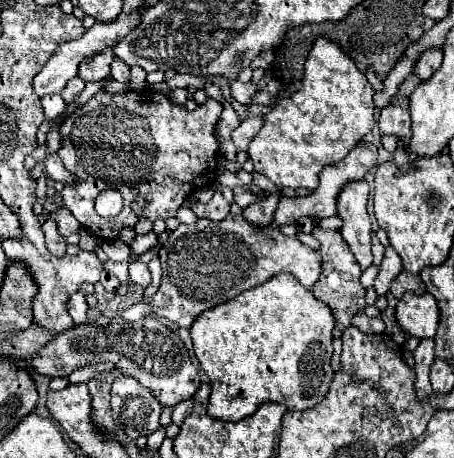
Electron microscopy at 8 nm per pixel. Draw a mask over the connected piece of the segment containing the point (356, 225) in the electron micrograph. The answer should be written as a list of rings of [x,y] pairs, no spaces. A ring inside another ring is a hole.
[[[356,181],[342,189],[338,197],[338,215],[344,225],[340,229],[344,241],[350,245],[360,269],[372,265],[372,223],[366,211],[368,183]]]

